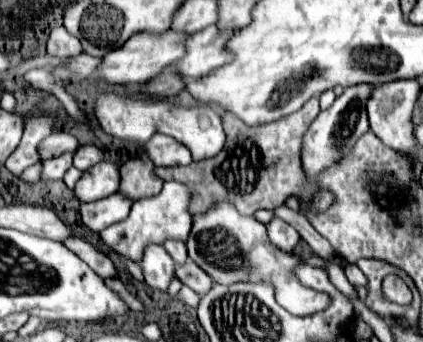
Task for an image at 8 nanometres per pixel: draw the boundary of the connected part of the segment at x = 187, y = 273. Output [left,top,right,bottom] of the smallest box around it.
[176,261,214,295]

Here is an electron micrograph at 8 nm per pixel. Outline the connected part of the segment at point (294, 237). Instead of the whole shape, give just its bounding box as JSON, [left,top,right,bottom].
[268,217,300,251]

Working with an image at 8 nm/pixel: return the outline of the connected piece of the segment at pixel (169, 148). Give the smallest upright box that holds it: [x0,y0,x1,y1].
[142,133,192,167]

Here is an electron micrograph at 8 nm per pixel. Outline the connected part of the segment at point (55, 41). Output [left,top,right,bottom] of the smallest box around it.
[46,27,82,57]

